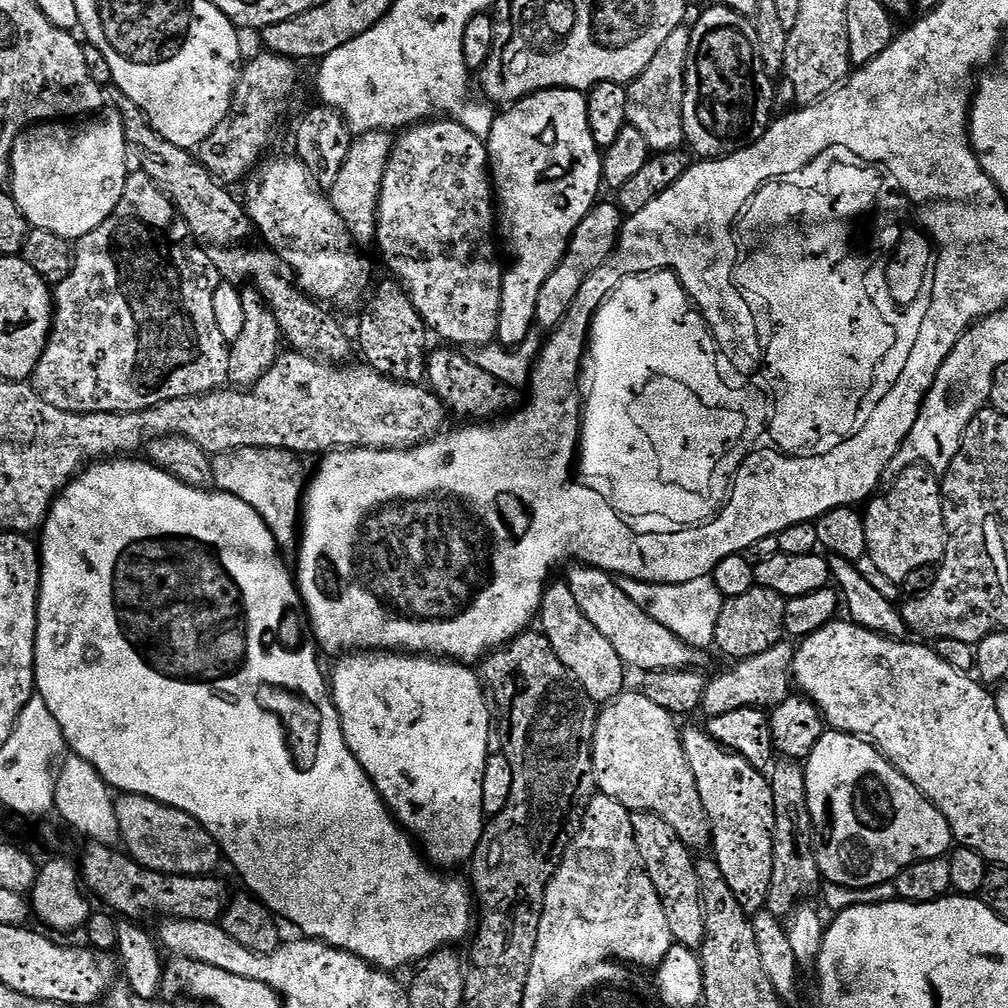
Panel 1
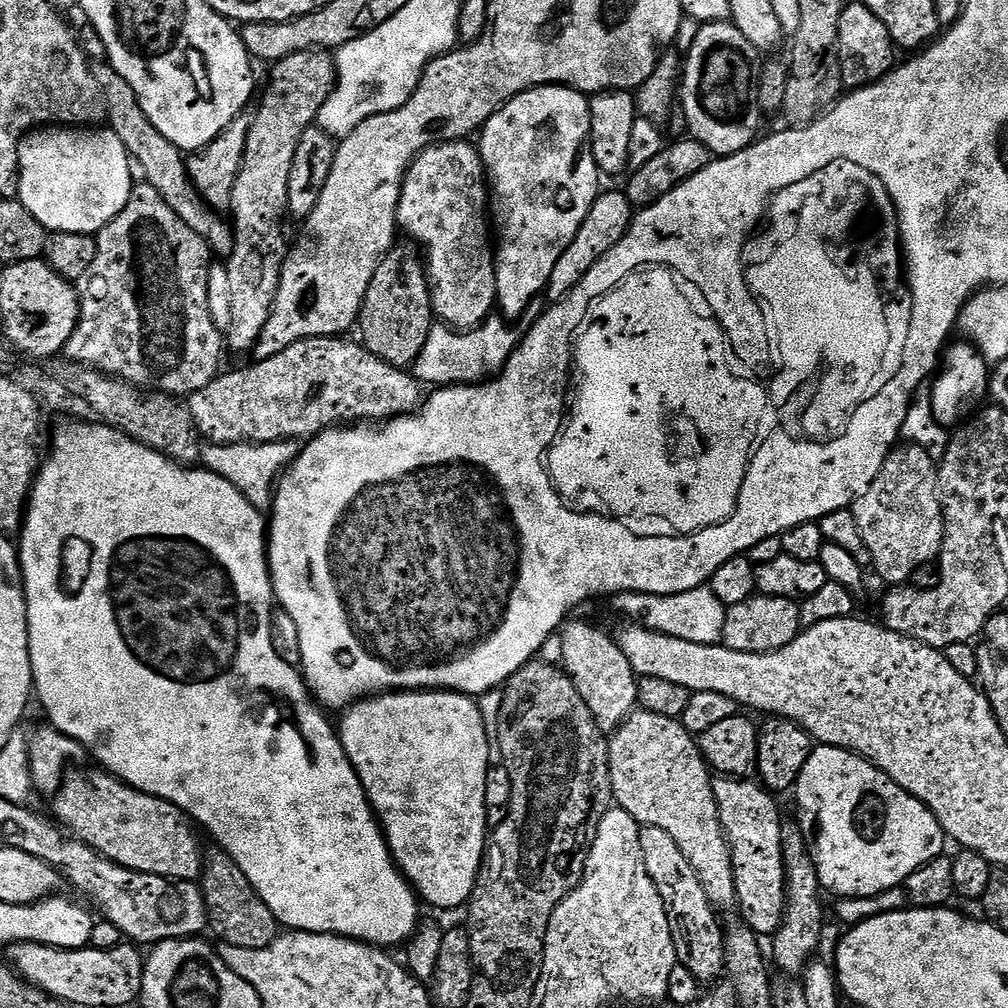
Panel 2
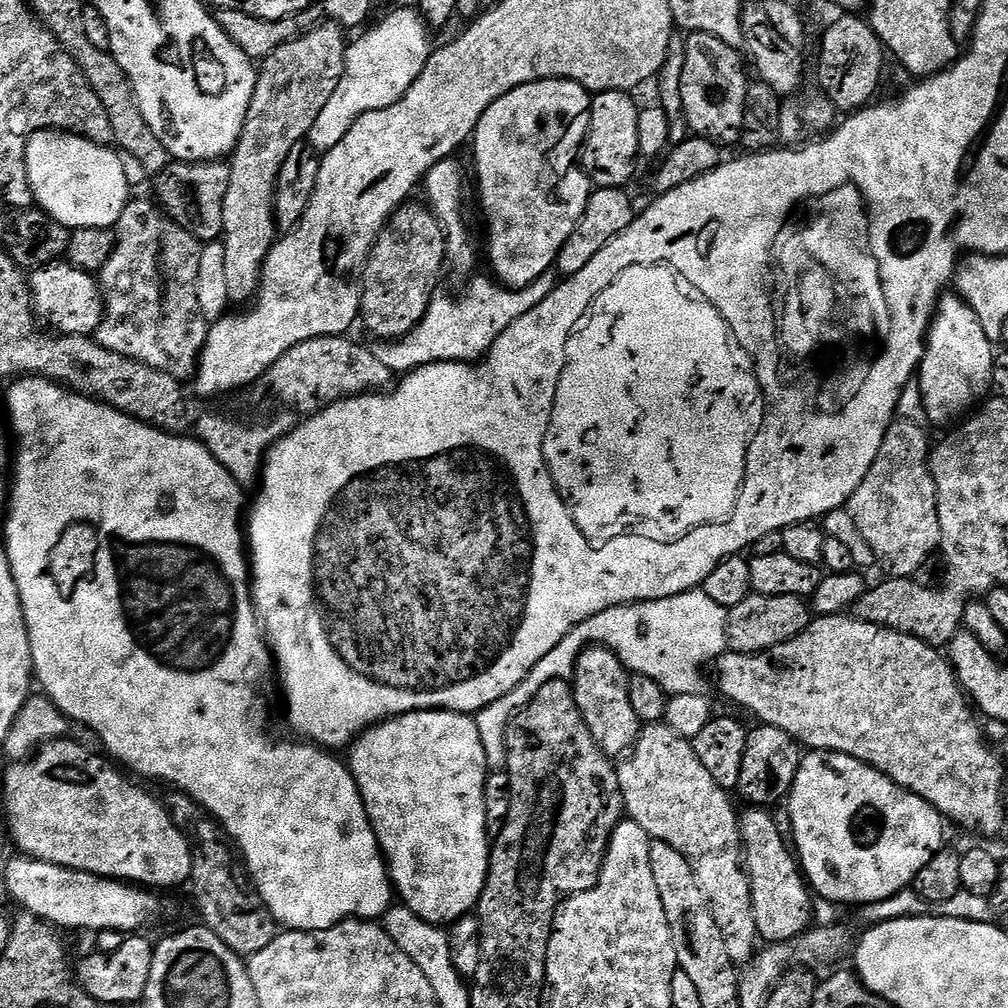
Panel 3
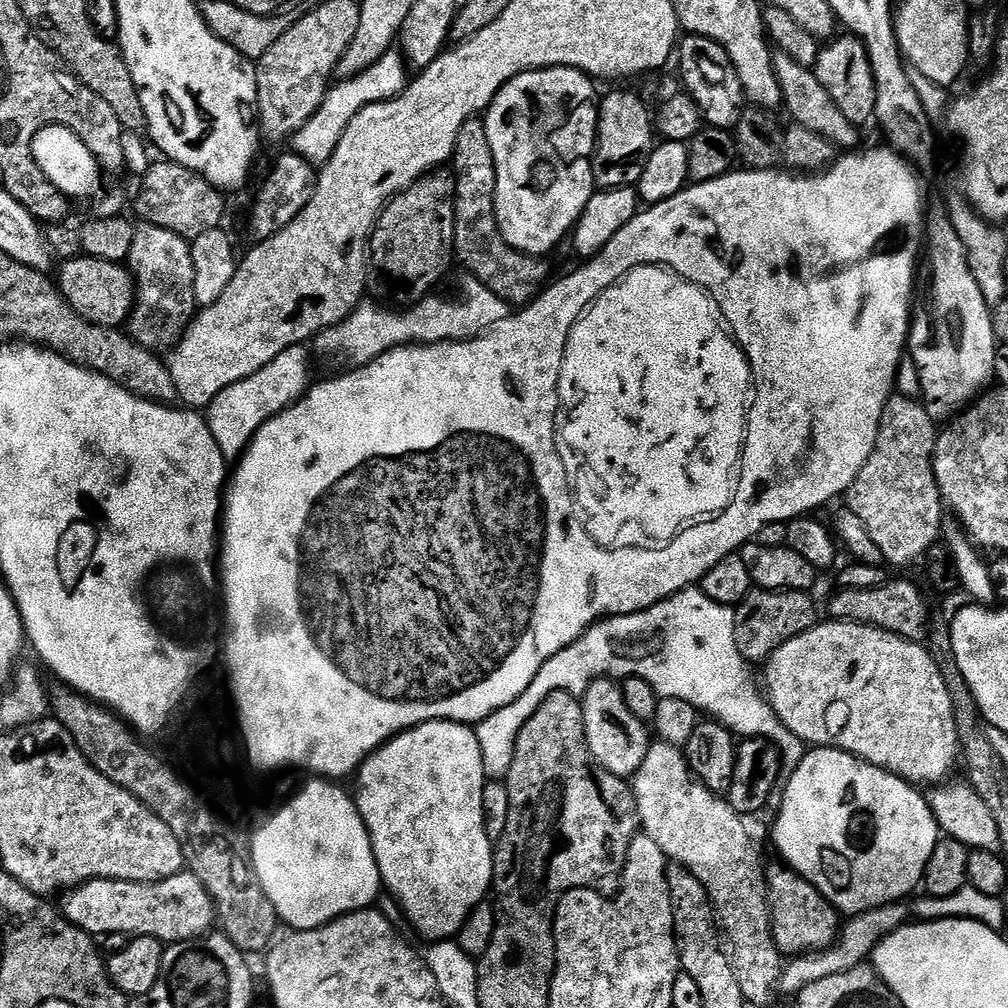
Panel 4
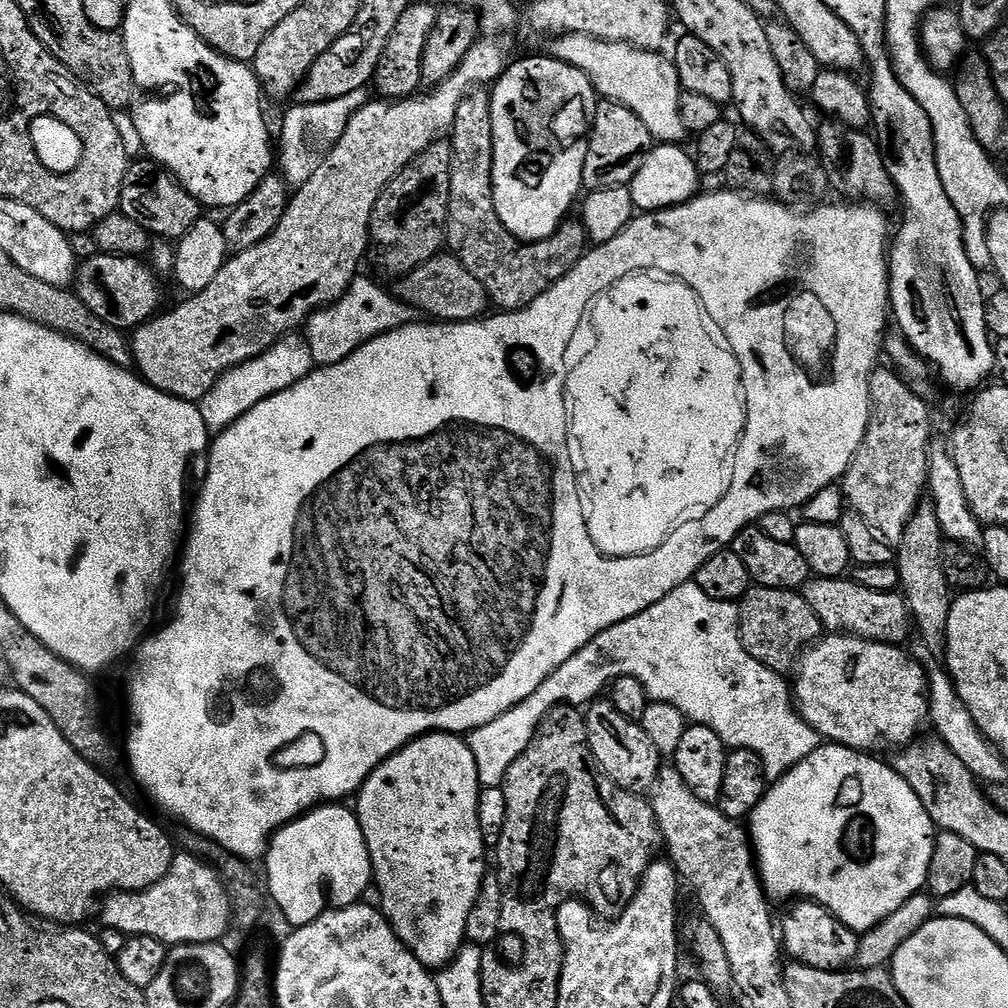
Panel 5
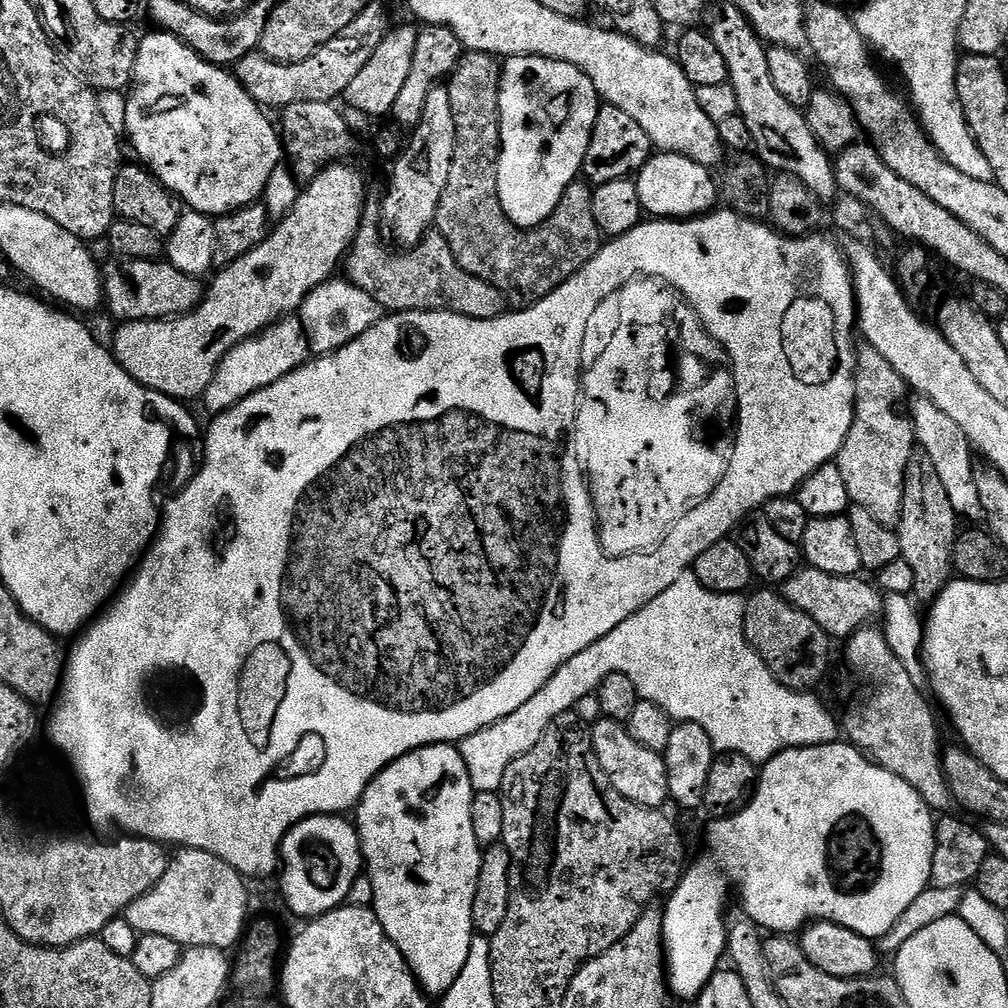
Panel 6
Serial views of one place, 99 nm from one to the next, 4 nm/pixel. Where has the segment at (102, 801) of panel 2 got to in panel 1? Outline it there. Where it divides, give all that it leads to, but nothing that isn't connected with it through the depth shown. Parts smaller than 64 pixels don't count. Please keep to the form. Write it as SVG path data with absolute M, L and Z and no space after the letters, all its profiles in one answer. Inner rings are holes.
M124 794L116 800L116 813L123 851L144 868L171 876L211 876L217 871L220 860L222 864L222 853L215 838L190 814L174 806L163 804L149 796Z

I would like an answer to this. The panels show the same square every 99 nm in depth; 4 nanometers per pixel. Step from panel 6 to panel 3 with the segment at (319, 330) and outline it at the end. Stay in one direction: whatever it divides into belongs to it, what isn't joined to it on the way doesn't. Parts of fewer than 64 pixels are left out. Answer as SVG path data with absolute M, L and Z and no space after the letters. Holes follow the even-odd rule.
M555 271L542 274L542 278L534 278L534 282L530 282L530 286L514 289L504 287L495 279L487 280L484 276L475 276L471 277L473 280L469 282L468 289L465 290L461 300L444 290L437 291L436 295L432 297L422 322L418 326L414 326L414 330L410 330L410 334L406 334L400 340L385 340L377 343L374 351L378 362L382 362L382 366L386 366L393 374L407 374L414 368L421 368L423 364L437 364L447 360L479 362L488 355L489 350L494 346L494 342L498 342L501 334L511 324L518 322L518 318L522 318L522 314L530 314L530 310L534 310L534 306L538 306L538 302L543 302L556 289L558 283Z

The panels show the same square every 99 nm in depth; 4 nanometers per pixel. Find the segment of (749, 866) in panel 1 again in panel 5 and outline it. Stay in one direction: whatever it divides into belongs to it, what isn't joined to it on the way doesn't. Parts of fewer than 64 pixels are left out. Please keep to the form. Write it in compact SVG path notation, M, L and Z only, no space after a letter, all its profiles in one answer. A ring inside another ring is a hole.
M800 900L789 908L792 909L784 916L784 928L782 924L782 948L787 955L788 952L792 955L789 957L795 963L805 964L814 970L838 972L847 969L855 961L860 936L854 930L838 922L838 918L812 900Z

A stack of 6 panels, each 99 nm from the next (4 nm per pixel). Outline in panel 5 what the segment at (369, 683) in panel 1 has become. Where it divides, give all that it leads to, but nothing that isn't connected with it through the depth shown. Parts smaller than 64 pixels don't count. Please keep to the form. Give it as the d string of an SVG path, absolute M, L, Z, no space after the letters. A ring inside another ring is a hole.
M430 732L426 736L419 736L417 740L398 749L389 760L384 760L368 776L367 782L361 786L355 797L354 811L360 819L362 834L366 846L370 850L372 859L372 874L374 885L381 891L382 902L380 911L388 920L388 924L398 934L398 938L430 970L447 968L459 954L460 949L466 944L466 922L470 919L470 910L480 893L480 887L486 875L484 869L484 855L486 849L482 842L482 830L478 826L478 798L480 797L480 779L478 778L478 766L474 762L474 754L470 750L467 739L450 732Z

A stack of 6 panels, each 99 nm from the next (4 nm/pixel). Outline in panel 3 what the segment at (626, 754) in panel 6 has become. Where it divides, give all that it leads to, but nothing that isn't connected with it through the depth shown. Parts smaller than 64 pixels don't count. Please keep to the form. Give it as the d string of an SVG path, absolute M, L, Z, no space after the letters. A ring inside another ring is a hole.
M589 646L578 658L576 673L571 678L578 710L582 710L582 718L594 742L598 742L600 749L610 758L623 757L640 739L642 731L638 714L634 714L634 706L630 706L629 675L624 663L609 648Z

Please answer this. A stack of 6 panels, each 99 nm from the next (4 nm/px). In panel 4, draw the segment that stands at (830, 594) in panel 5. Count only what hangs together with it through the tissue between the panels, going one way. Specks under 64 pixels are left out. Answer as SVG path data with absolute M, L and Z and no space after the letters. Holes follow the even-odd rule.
M892 580L878 585L877 588L840 588L837 596L829 602L832 620L847 620L850 624L869 624L887 632L893 632L904 640L924 642L928 639L930 615L924 596L908 580Z

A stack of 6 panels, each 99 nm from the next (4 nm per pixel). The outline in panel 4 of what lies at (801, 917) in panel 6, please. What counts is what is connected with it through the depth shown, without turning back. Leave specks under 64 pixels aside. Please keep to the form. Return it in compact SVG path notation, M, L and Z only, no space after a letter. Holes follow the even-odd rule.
M813 747L800 761L800 765L787 777L787 780L783 785L782 795L779 797L779 800L781 799L780 813L776 816L776 848L780 851L781 857L779 856L779 859L787 867L795 870L803 880L813 884L828 899L837 912L847 914L849 917L857 916L861 912L872 911L878 907L886 907L887 904L903 901L905 899L903 896L908 896L915 888L919 889L921 887L926 862L930 862L930 854L934 854L934 846L942 838L941 830L936 825L936 819L930 810L923 791L917 790L907 780L895 776L893 772L887 772L881 768L876 768L872 764L867 764L864 760L859 760L857 756L842 751L841 748Z

